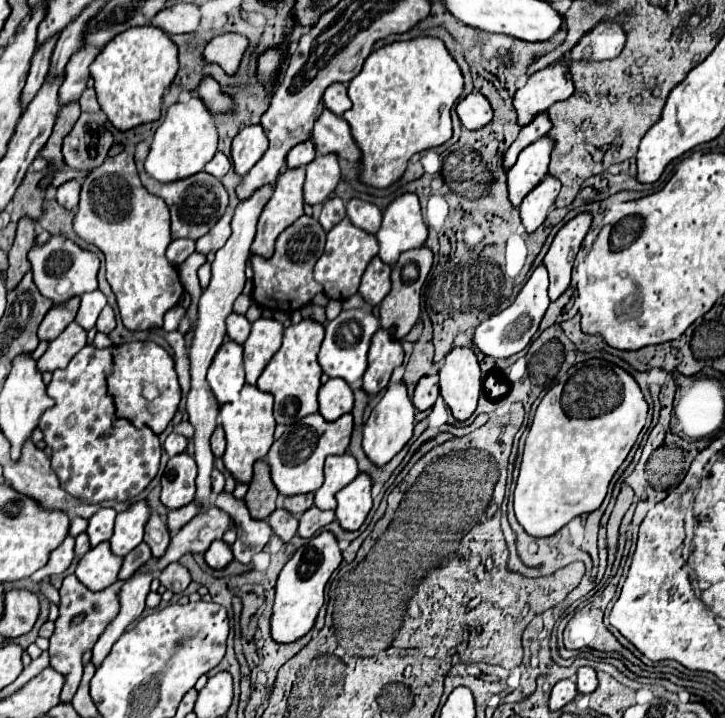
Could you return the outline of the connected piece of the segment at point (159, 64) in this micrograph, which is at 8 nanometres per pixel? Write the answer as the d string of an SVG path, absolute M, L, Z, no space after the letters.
M132 26L114 36L90 66L98 102L108 120L118 130L130 130L160 116L160 98L164 88L178 72L178 48L172 38L156 26Z

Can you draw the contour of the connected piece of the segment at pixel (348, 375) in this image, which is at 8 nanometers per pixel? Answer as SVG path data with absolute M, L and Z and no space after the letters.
M344 310L344 312L340 312L340 316L330 320L326 326L326 338L324 338L320 352L318 352L318 362L320 362L322 370L330 378L344 378L350 384L360 380L366 366L368 366L366 358L368 358L370 338L378 328L380 328L378 318L368 310Z

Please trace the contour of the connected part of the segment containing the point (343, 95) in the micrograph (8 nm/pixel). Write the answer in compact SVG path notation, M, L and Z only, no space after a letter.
M332 84L332 86L328 86L328 90L324 92L324 104L334 114L342 116L352 106L352 102L348 98L348 86L346 84Z

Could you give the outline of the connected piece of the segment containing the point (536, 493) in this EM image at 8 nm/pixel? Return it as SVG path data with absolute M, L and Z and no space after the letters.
M616 366L616 378L624 382L624 398L604 414L588 414L588 418L568 414L564 410L564 382L552 386L542 398L526 436L514 490L514 512L528 534L552 536L572 518L600 508L606 498L608 484L632 450L648 412L638 382L620 366Z

